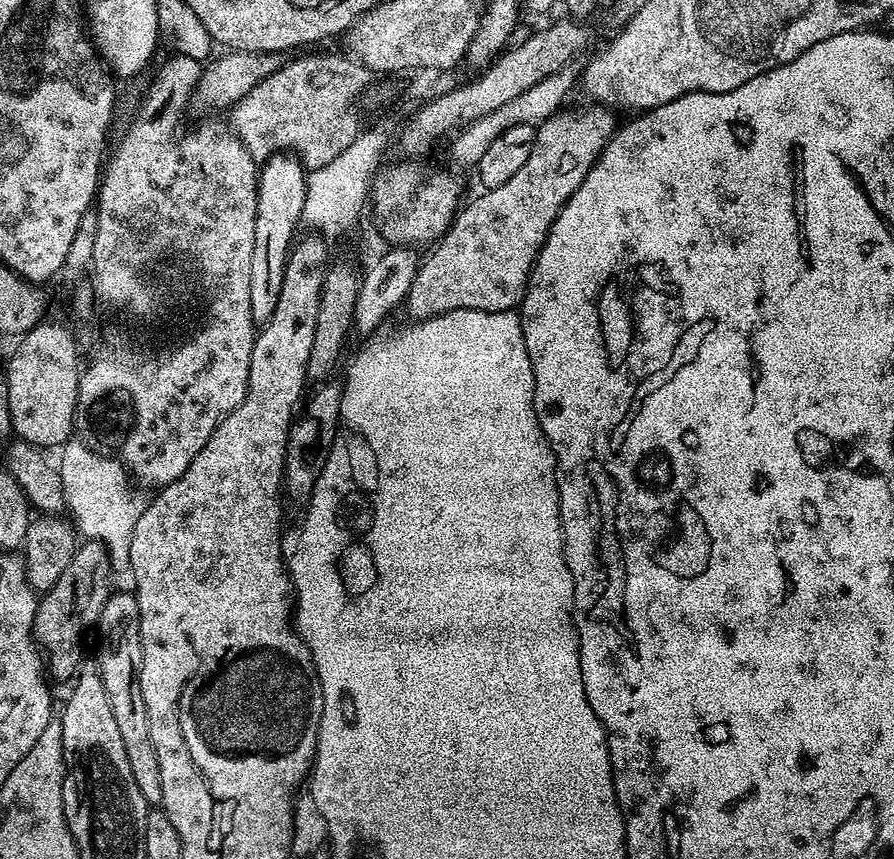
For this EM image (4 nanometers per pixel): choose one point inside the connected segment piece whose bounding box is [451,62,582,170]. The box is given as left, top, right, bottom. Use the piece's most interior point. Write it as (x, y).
(534, 106)

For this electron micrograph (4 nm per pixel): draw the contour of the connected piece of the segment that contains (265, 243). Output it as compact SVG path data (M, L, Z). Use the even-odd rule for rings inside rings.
M277 154L271 160L263 161L259 169L254 259L250 265L250 314L253 324L257 326L264 325L274 314L274 306L278 306L278 294L282 294L282 274L288 261L288 253L297 235L296 227L301 227L302 224L307 185L304 165L291 154Z

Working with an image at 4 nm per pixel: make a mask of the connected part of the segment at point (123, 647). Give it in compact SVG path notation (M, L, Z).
M131 591L116 592L109 595L108 601L102 606L102 614L96 619L94 625L94 636L96 632L96 664L95 671L99 672L102 686L106 690L106 698L110 698L110 710L114 710L114 722L118 722L118 730L122 734L122 742L126 746L126 759L130 762L130 774L134 774L134 783L138 785L138 790L142 790L142 798L147 800L149 805L156 806L162 801L162 770L158 766L158 754L154 750L154 742L150 738L150 718L146 718L146 702L142 698L142 686L140 685L140 663L142 662L142 638L140 637L140 611L135 595Z

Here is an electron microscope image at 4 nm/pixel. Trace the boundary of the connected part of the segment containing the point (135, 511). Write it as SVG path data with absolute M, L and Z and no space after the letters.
M79 438L69 439L68 443L59 449L58 455L61 489L64 491L64 503L71 523L84 540L97 540L99 544L106 546L113 573L127 573L130 538L134 538L134 525L138 518L142 518L145 497L140 497L132 489L133 481L119 460L93 451Z

